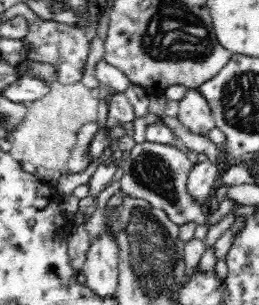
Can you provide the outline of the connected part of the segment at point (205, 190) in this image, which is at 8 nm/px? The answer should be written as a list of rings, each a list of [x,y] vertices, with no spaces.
[[[209,159],[203,162],[195,162],[188,173],[186,192],[199,205],[203,205],[207,202],[207,199],[211,199],[213,187],[219,182],[217,173],[219,173],[217,163],[212,163]]]

